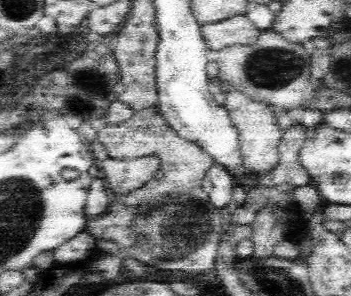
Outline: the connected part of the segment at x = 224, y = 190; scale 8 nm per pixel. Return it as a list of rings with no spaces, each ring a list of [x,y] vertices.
[[[212,164],[210,170],[206,172],[204,180],[202,180],[204,192],[208,194],[208,198],[212,200],[214,208],[226,208],[232,204],[232,176],[230,170],[226,170],[226,166],[222,164]]]

